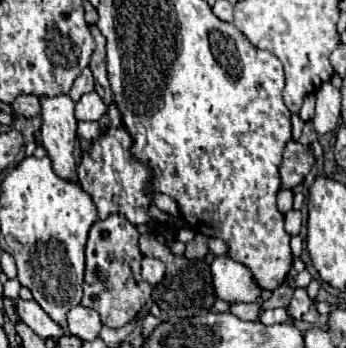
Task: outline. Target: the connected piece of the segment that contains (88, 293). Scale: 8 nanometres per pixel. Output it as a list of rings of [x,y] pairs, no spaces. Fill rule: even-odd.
[[[120,215],[98,219],[88,235],[82,305],[98,311],[102,323],[114,329],[130,323],[146,305],[152,293],[152,285],[148,285],[140,275],[142,253],[138,249],[138,237],[140,233],[136,231],[136,227]]]

